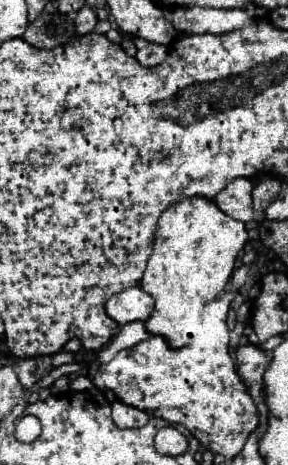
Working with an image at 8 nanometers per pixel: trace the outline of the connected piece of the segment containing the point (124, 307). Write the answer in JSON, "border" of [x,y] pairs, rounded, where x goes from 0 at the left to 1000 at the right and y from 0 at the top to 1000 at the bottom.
{"border":[[[479,613],[438,617],[424,630],[389,634],[361,652],[361,669],[410,699],[438,699],[451,690],[507,690],[528,673],[528,639],[507,634]]]}

